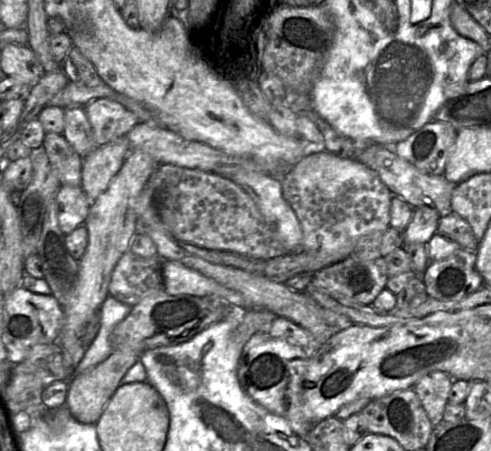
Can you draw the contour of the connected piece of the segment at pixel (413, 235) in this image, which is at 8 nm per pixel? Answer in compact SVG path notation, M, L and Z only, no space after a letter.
M429 206L413 208L412 218L403 231L404 245L429 242L437 232L441 216L436 209Z

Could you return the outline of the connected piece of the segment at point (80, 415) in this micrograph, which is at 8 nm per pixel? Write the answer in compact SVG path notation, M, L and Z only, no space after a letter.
M120 348L115 350L102 363L81 375L74 375L68 380L69 389L66 406L71 414L85 424L96 424L106 406L112 399L126 372L139 360L141 351L134 348Z

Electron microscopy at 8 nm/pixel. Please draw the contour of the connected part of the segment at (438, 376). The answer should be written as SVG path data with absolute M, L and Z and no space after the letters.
M433 371L413 387L433 426L443 420L451 384L452 378L447 373Z

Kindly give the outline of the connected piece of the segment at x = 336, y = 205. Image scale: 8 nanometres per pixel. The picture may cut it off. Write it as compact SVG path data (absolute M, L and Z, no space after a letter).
M319 152L302 158L281 178L283 196L300 222L303 251L327 256L330 265L347 258L363 236L389 228L392 193L378 175L355 159Z

